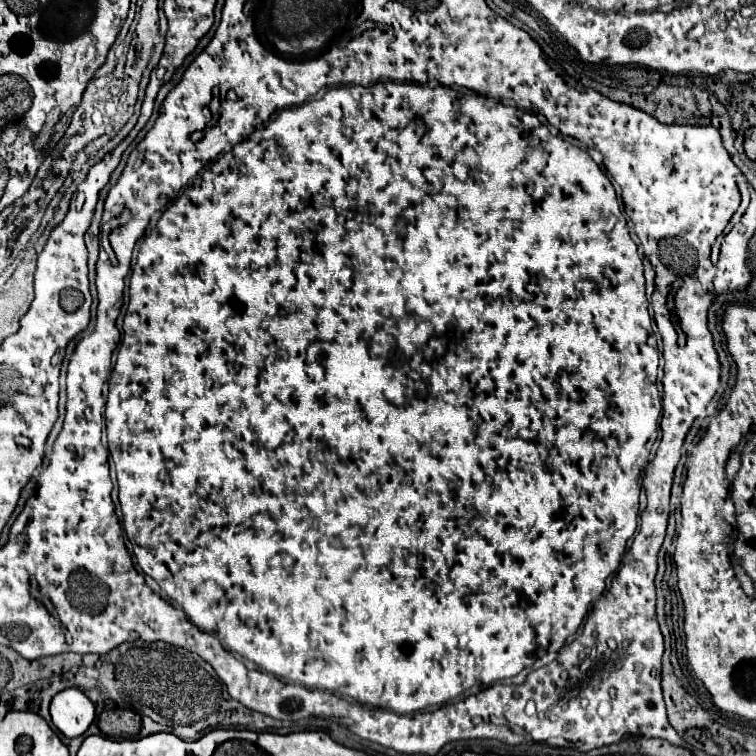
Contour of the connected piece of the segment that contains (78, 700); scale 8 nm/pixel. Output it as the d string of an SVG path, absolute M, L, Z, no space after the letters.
M65 689L51 701L51 721L69 739L87 731L95 717L95 707L81 689Z

